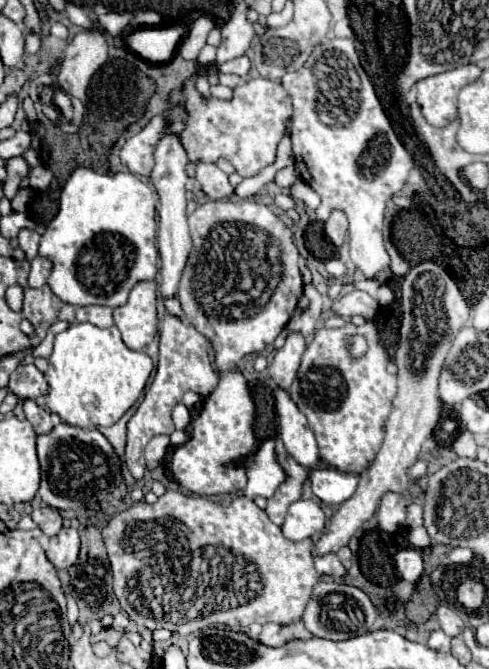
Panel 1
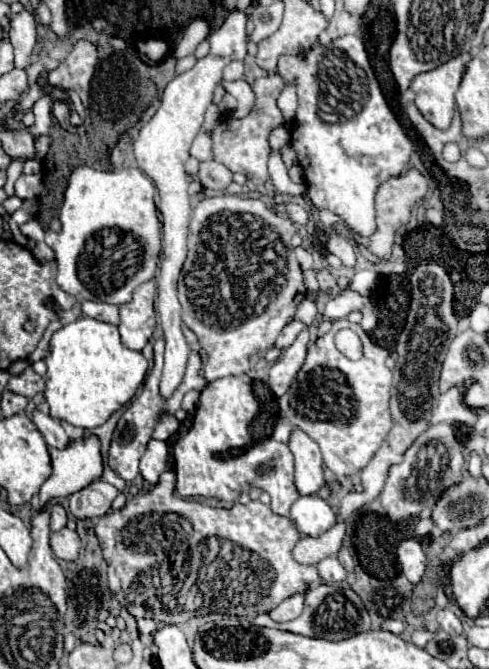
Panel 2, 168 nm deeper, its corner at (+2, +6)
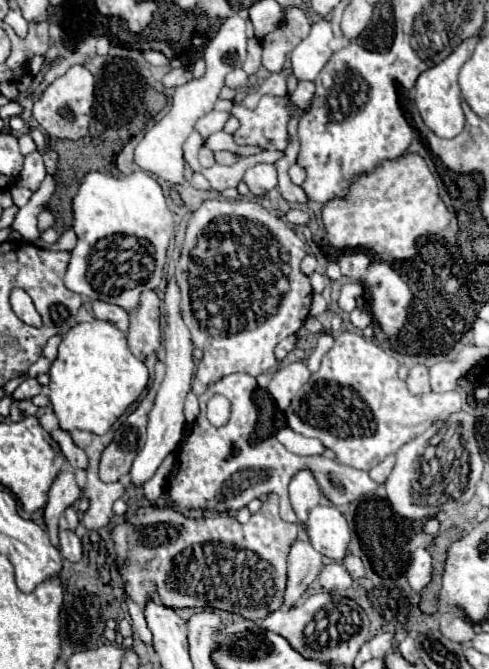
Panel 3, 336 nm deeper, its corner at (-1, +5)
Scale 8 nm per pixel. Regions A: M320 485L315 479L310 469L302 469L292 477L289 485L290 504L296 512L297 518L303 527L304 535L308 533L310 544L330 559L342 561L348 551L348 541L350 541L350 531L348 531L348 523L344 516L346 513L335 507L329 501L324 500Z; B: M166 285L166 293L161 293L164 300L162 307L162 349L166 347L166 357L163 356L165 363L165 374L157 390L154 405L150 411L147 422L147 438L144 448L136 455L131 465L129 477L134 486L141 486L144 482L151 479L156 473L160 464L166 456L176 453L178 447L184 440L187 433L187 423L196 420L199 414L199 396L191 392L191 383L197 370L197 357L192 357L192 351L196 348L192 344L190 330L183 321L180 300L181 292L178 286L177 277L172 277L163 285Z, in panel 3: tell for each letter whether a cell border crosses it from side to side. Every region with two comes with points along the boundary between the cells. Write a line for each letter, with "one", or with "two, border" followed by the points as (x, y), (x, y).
A: two, border (324, 500), (308, 513), (302, 525)
B: two, border (190, 391), (184, 399), (182, 408), (184, 417), (188, 421)

